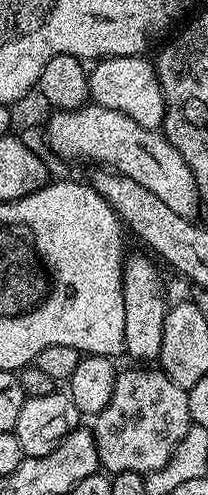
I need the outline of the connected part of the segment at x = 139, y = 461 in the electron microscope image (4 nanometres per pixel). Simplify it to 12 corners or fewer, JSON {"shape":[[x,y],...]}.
{"shape":[[121,369],[90,429],[109,475],[160,470],[192,422],[159,369]]}

